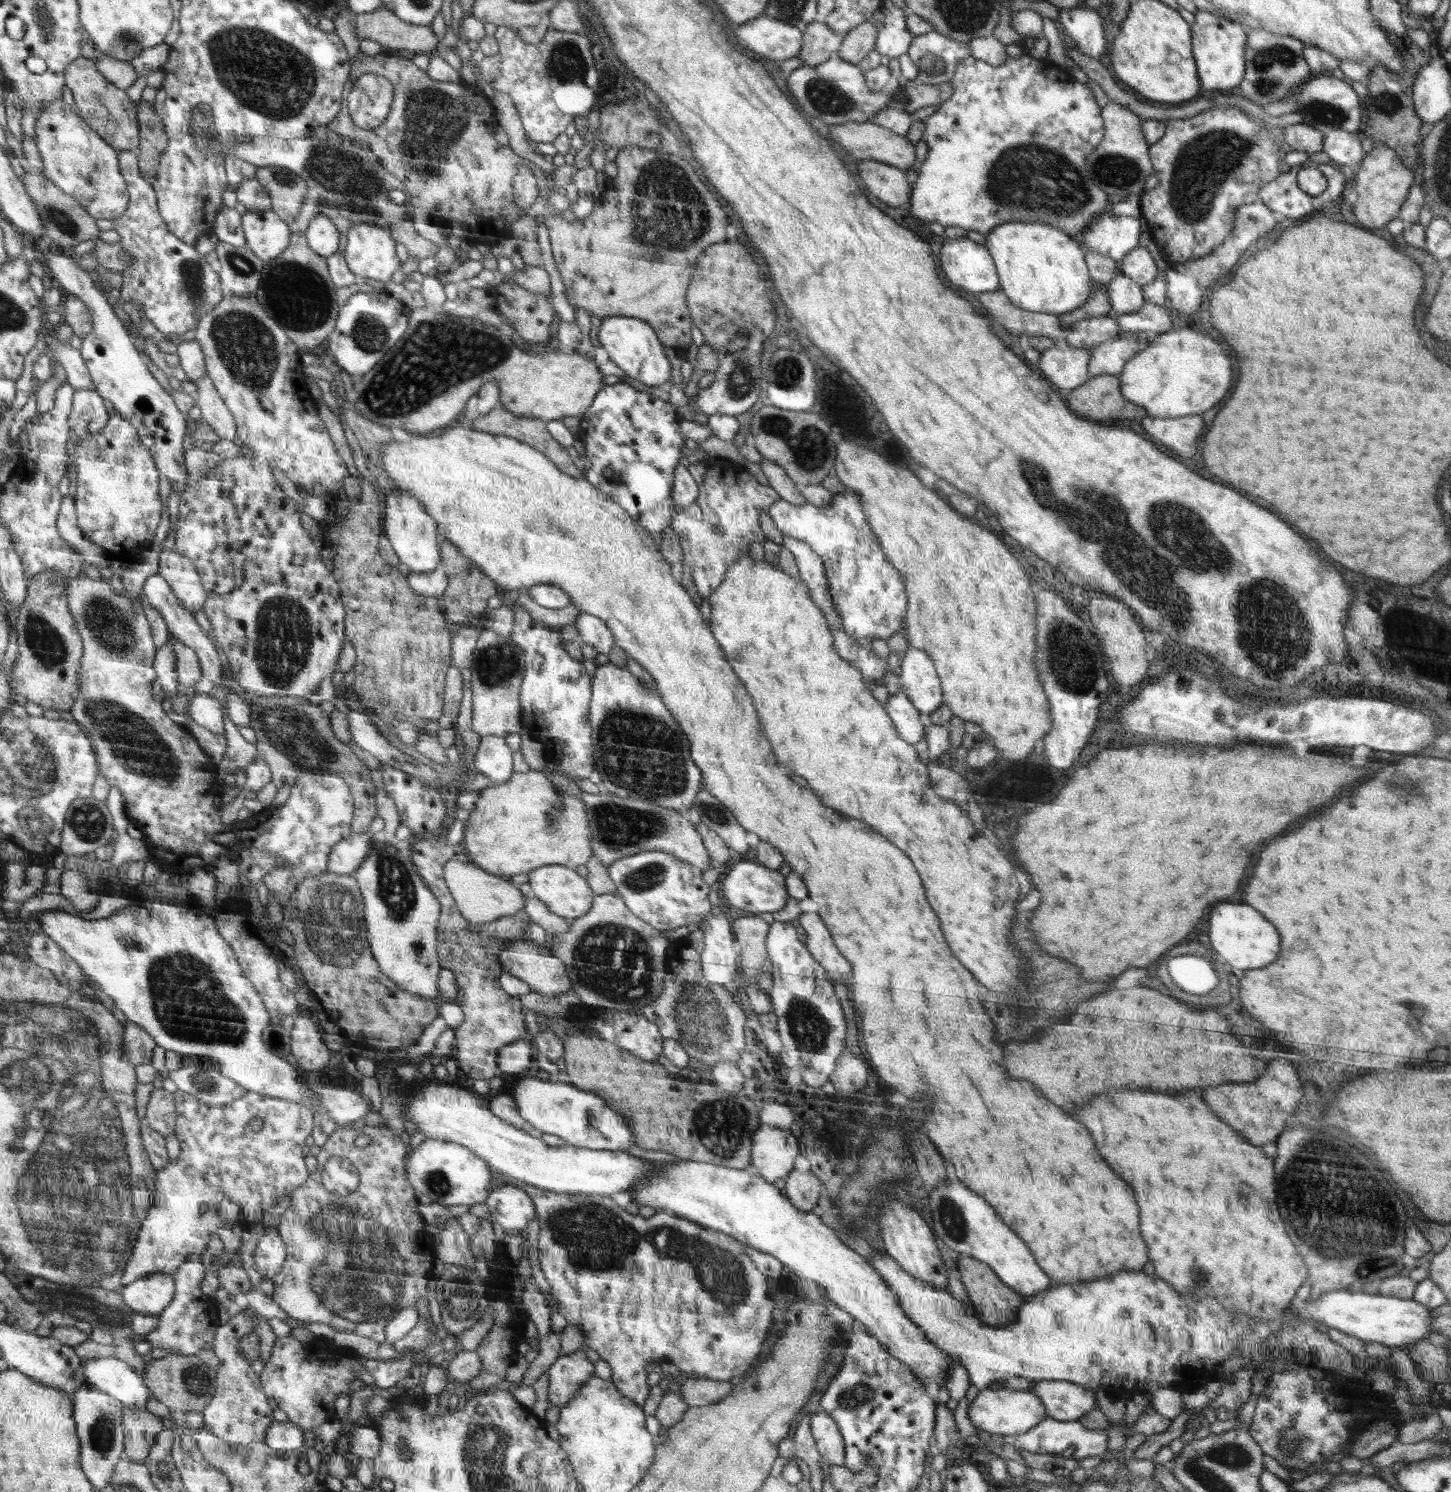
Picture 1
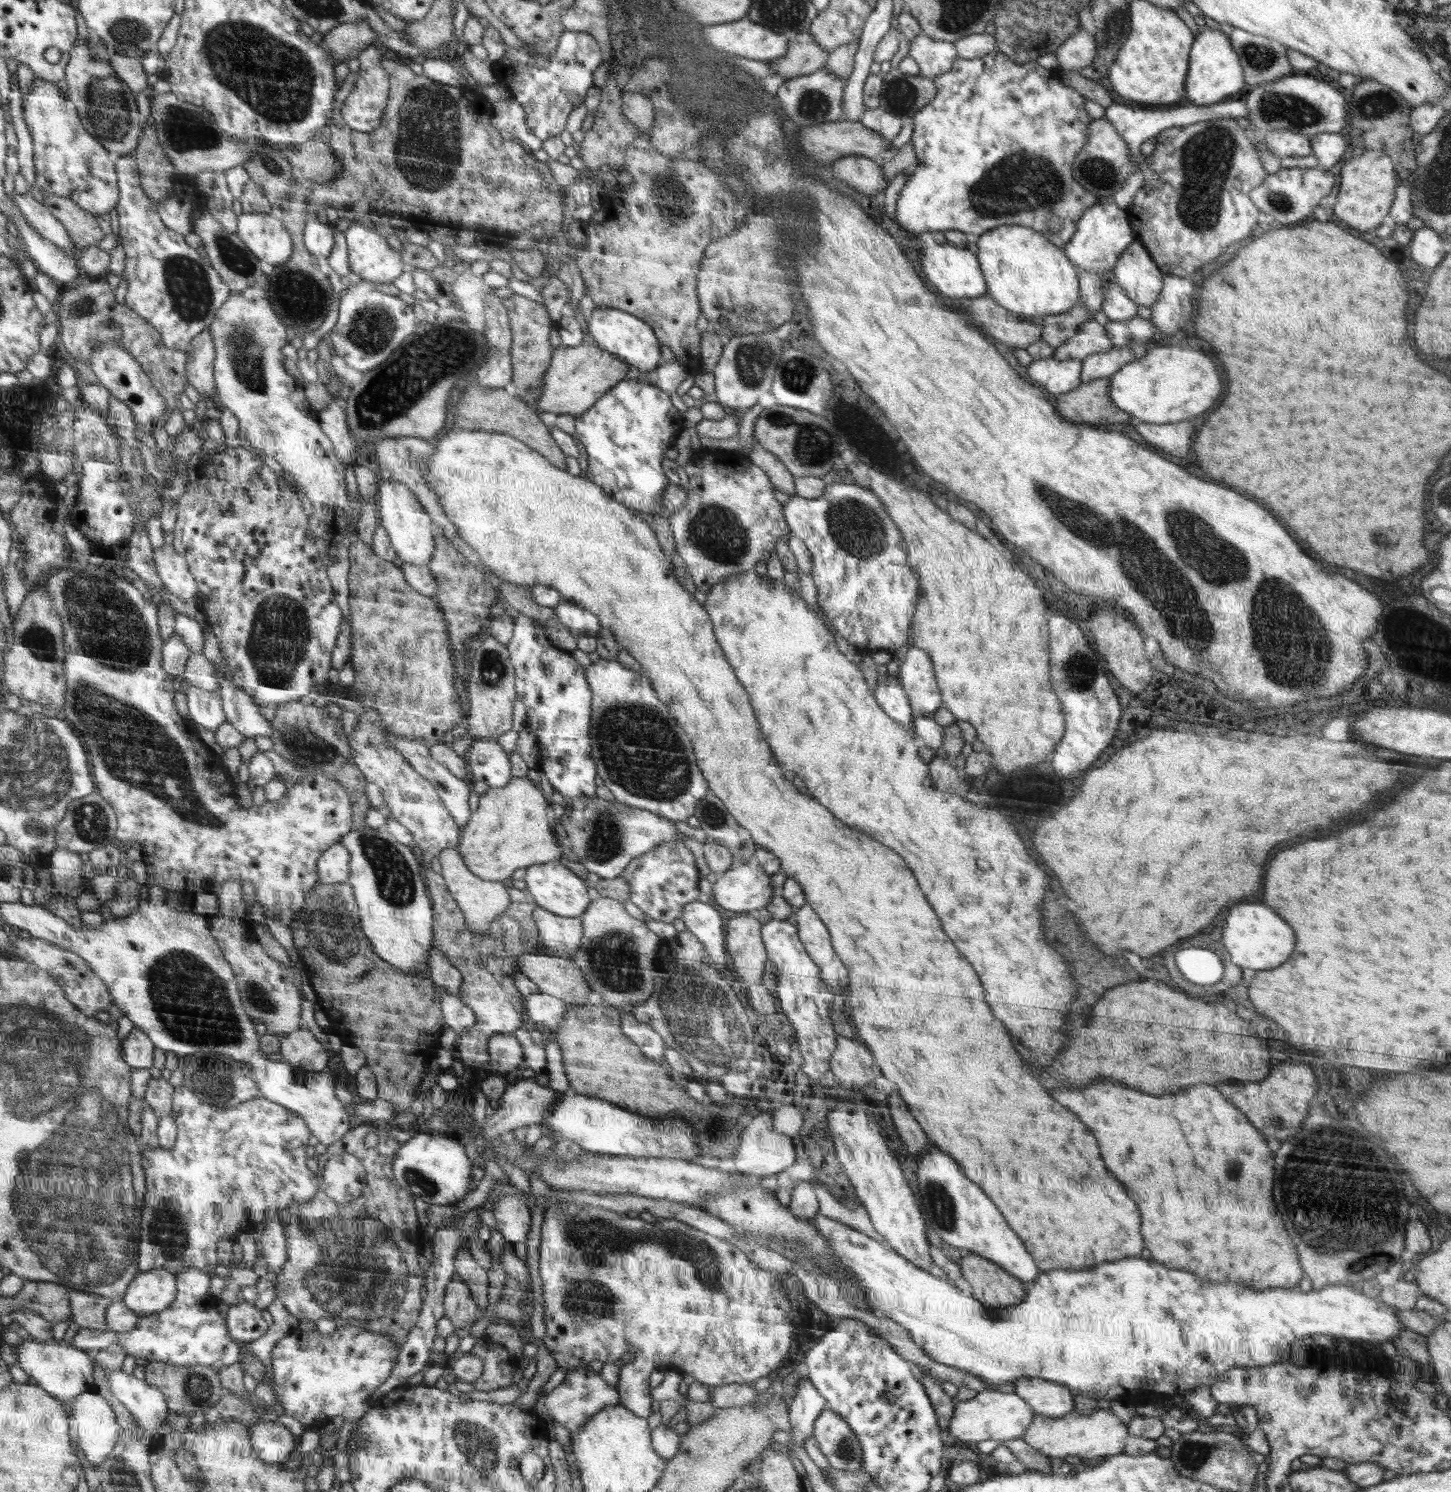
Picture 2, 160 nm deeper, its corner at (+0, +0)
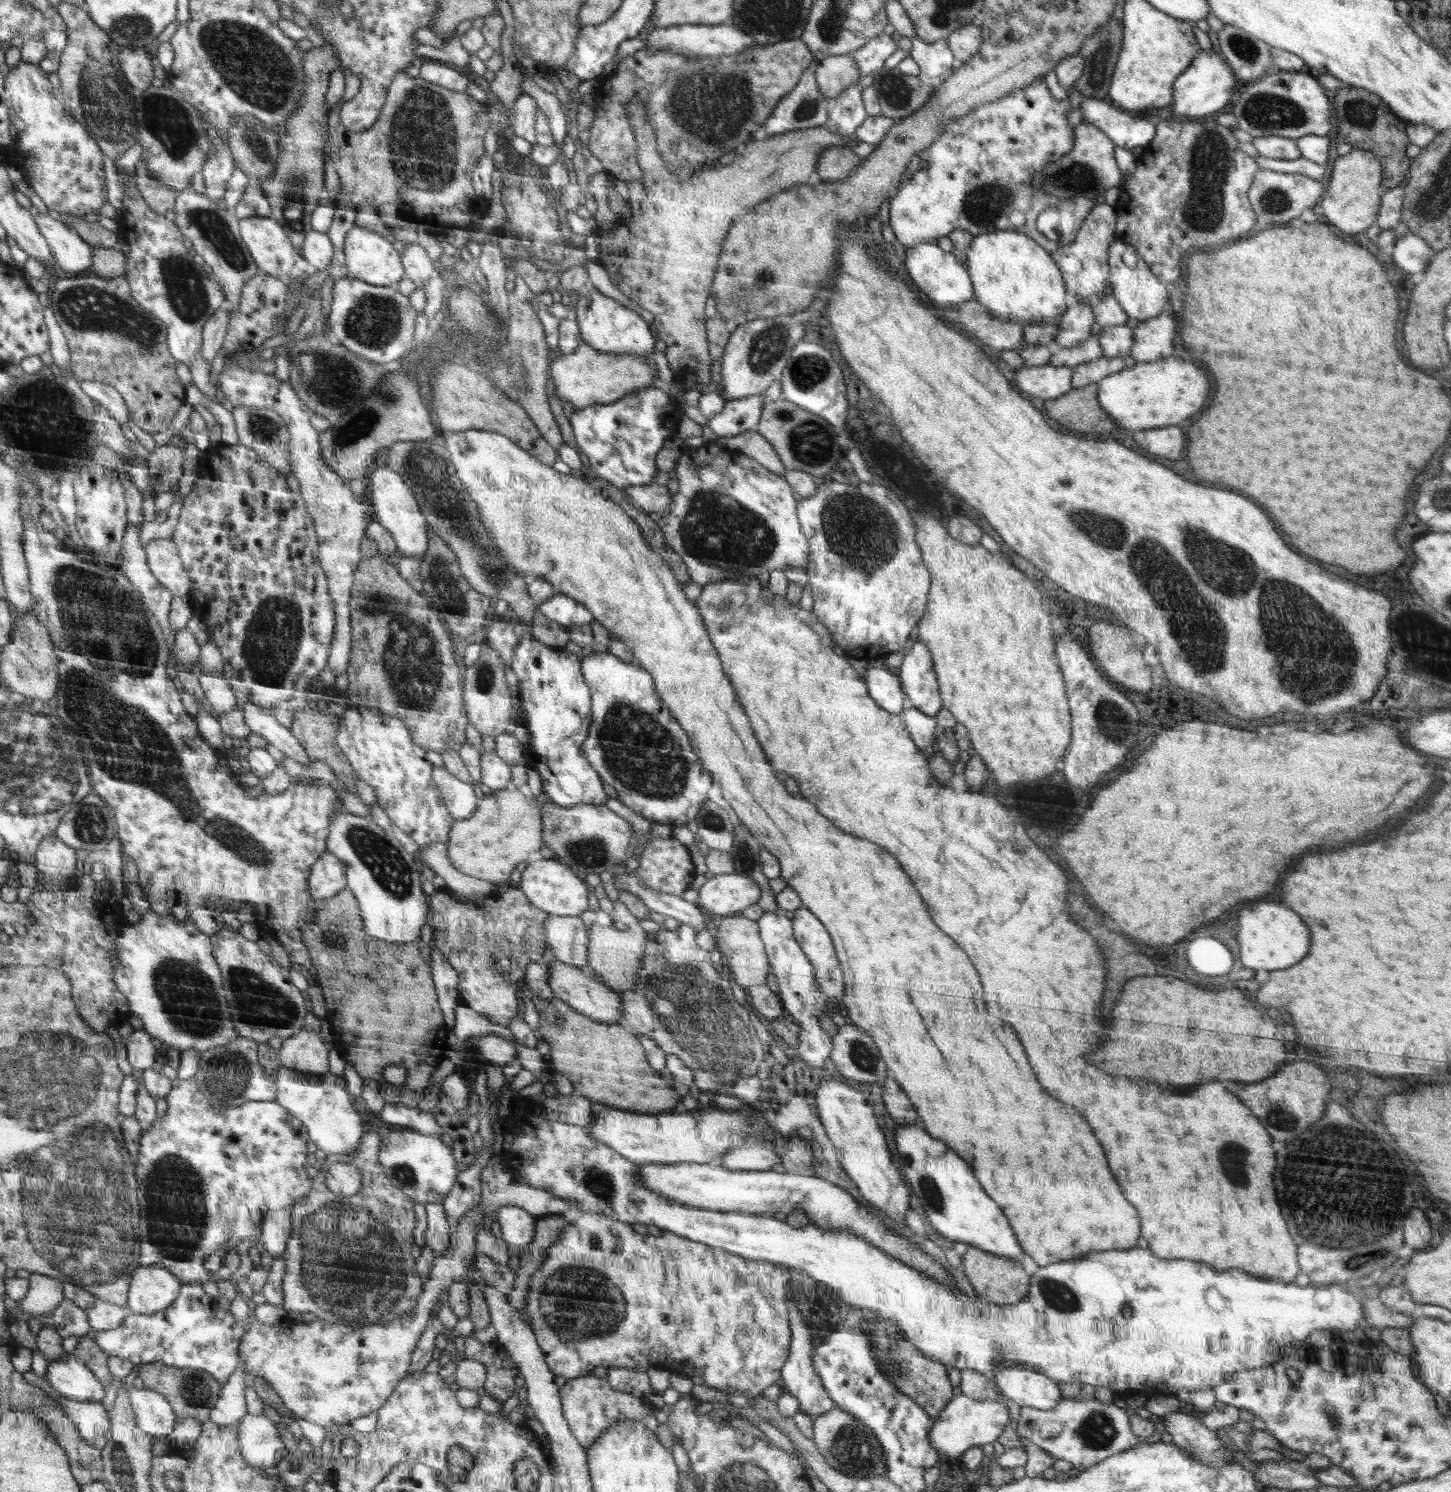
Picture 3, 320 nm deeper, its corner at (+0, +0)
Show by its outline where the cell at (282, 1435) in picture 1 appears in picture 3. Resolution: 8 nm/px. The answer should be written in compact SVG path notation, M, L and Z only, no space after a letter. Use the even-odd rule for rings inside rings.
M265 1415L243 1416L237 1423L240 1429L240 1451L250 1465L274 1467L284 1458L284 1446L276 1426Z

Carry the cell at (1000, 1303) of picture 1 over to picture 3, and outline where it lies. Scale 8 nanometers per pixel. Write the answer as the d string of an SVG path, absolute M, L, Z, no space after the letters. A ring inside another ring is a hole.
M976 1247L967 1248L962 1265L978 1297L989 1298L992 1303L1006 1306L1008 1309L1013 1309L1018 1302L1025 1300L1026 1295L1029 1294L1029 1287L1032 1286L1032 1277L1024 1271L1022 1264L1018 1261Z

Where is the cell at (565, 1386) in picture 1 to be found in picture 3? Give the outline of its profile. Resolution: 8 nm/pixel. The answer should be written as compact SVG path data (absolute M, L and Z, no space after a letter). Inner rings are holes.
M594 1374L567 1380L560 1389L562 1408L569 1429L577 1441L586 1449L593 1445L593 1442L607 1428L613 1427L621 1420L642 1420L646 1427L658 1430L658 1422L654 1418L654 1412L650 1414L650 1408L642 1404L641 1397L632 1396L627 1392L618 1392L605 1378L599 1378Z

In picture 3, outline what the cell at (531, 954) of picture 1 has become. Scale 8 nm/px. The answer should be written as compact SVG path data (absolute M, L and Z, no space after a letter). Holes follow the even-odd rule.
M560 960L546 963L549 968L548 978L552 992L567 1005L583 1013L586 1017L593 1018L594 1021L602 1023L619 1023L624 1002L621 1000L620 993L614 992L603 982L594 981L588 975L587 969L578 968L572 964L566 964Z

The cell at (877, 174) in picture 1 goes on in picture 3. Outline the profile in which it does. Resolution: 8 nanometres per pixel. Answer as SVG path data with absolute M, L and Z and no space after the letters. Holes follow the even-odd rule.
M831 146L818 157L814 174L818 174L822 181L845 179L863 162L864 158L856 155L848 146Z

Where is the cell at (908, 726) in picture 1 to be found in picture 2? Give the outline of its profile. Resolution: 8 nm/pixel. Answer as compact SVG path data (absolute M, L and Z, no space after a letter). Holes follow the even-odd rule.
M879 675L878 685L874 688L874 696L895 721L911 730L915 714L910 706L908 695L896 676Z

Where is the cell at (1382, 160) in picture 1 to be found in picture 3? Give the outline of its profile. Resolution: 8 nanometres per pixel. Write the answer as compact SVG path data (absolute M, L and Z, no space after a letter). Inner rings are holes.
M1360 149L1344 150L1335 160L1328 187L1319 199L1325 220L1349 235L1366 232L1377 218L1382 196L1385 193L1381 185L1382 171L1382 163L1380 164L1373 152Z

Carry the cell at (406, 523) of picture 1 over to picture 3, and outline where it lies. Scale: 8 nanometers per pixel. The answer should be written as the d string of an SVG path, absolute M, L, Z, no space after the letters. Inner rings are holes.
M380 466L367 479L369 488L370 505L374 512L374 519L377 520L392 536L397 545L397 552L402 557L420 558L429 551L429 533L428 525L420 504L417 502L416 494L405 483L405 479L401 473L397 473L394 469Z

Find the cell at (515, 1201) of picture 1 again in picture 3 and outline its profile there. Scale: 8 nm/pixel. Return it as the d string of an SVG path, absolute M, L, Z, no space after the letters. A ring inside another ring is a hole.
M516 1205L500 1207L496 1213L501 1226L501 1238L509 1245L510 1255L522 1255L524 1248L532 1242L532 1236L535 1235L534 1216Z

